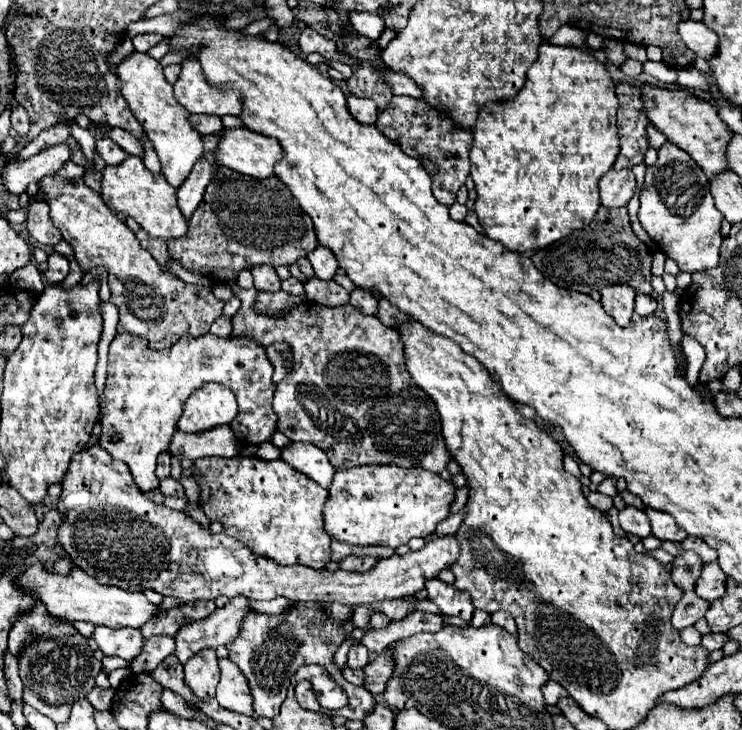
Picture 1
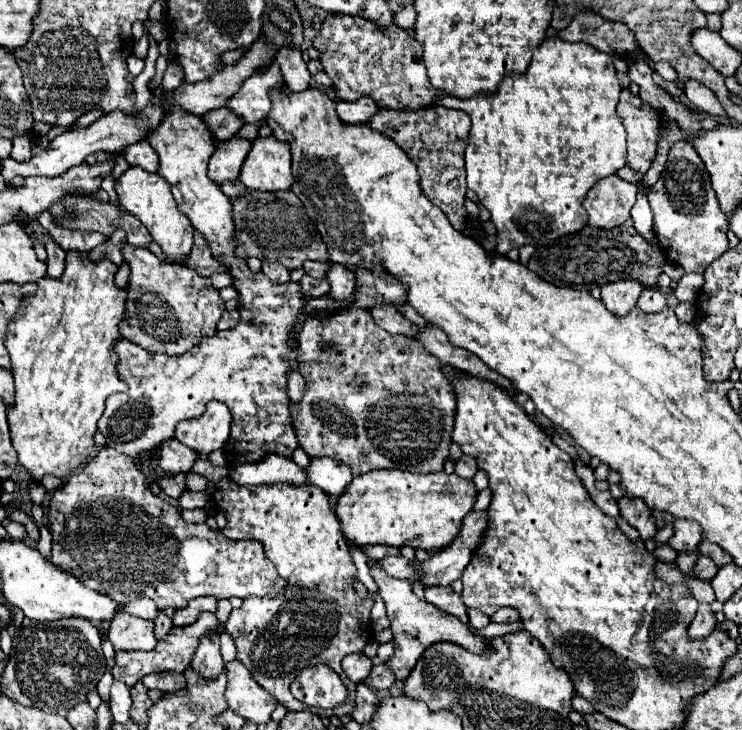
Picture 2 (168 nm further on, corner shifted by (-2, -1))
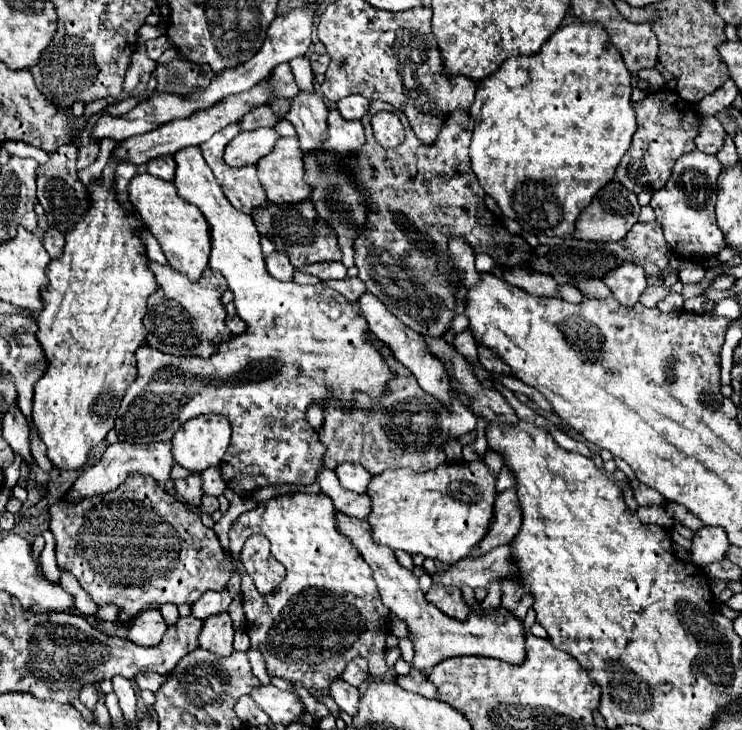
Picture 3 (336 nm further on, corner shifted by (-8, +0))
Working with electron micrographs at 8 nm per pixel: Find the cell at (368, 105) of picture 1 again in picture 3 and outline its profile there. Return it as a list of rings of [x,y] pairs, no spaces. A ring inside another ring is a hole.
[[[348,95],[348,97],[340,99],[336,105],[338,105],[338,111],[344,119],[360,119],[368,111],[370,101],[364,99],[362,95]]]

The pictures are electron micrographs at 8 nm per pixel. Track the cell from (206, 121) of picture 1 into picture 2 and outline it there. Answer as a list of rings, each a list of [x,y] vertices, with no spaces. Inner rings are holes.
[[[218,108],[214,112],[206,112],[206,116],[202,116],[202,120],[208,124],[208,130],[214,134],[214,138],[218,140],[230,140],[240,128],[242,128],[242,120],[230,112],[228,108]]]

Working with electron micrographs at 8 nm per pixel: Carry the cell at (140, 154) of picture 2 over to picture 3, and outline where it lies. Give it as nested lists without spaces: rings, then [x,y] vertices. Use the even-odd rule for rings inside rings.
[[[160,157],[160,159],[152,159],[146,163],[146,169],[150,175],[158,177],[158,179],[164,179],[164,181],[172,181],[174,179],[174,173],[176,173],[176,161],[174,157]]]

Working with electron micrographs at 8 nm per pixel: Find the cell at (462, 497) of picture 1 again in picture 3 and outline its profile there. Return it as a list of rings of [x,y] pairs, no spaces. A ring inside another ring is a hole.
[[[486,451],[486,455],[484,455],[484,463],[490,467],[490,471],[494,471],[494,473],[500,473],[500,469],[504,467],[504,459],[500,459],[500,455],[496,455],[494,451]]]

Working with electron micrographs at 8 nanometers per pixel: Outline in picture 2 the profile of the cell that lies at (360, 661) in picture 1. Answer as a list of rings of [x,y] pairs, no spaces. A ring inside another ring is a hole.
[[[354,652],[342,660],[342,668],[352,682],[362,682],[372,668],[372,660],[368,656],[364,656],[362,652],[358,652],[358,654]]]

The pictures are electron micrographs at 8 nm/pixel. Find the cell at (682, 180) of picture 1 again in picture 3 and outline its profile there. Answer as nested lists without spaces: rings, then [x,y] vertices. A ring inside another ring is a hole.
[[[692,151],[676,161],[674,173],[668,183],[652,195],[650,207],[654,209],[656,221],[660,223],[668,245],[682,259],[704,259],[706,255],[716,255],[724,249],[724,235],[720,233],[714,219],[718,175],[722,165],[714,155],[702,151]]]

